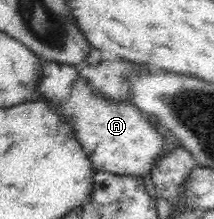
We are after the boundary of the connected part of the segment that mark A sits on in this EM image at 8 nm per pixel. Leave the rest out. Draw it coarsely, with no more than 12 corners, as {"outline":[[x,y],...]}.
{"outline":[[43,61],[46,95],[96,172],[146,179],[168,152],[132,102]]}

